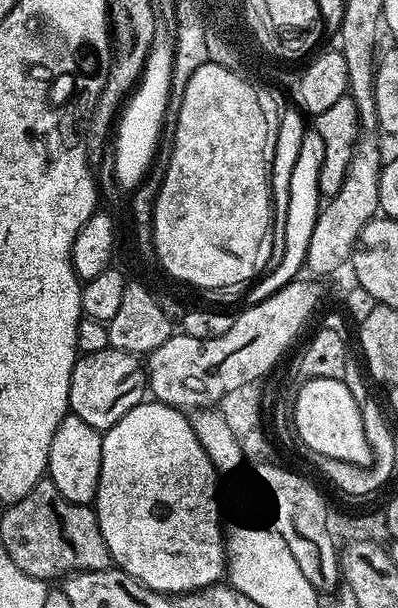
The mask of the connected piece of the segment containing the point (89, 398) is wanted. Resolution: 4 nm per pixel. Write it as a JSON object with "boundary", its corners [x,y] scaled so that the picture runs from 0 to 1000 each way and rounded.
{"boundary":[[[279,571],[209,581],[186,599],[173,625],[173,673],[183,683],[209,688],[221,701],[259,711],[359,660],[364,632],[364,610],[334,581]]]}

